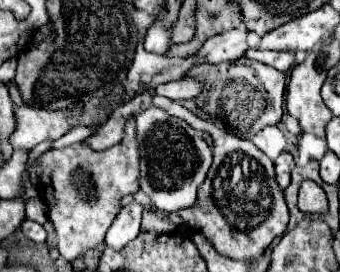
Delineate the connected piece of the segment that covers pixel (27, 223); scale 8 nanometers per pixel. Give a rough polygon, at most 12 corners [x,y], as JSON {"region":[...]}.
{"region":[[31,219],[23,221],[21,231],[35,243],[45,243],[43,225]]}

